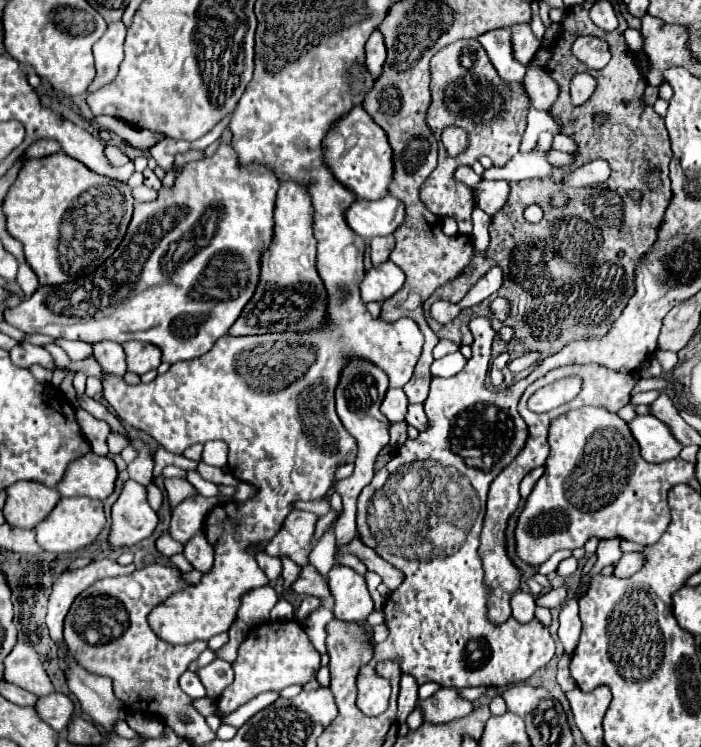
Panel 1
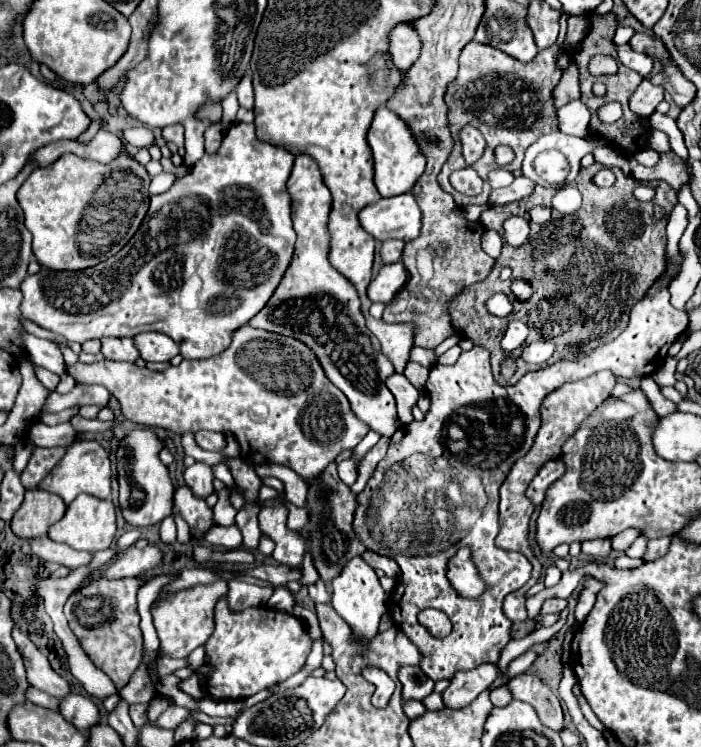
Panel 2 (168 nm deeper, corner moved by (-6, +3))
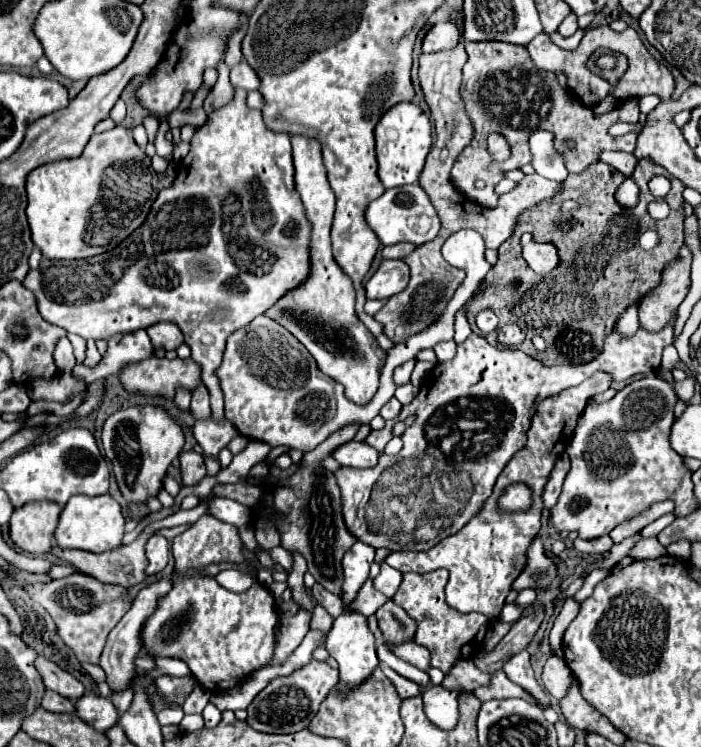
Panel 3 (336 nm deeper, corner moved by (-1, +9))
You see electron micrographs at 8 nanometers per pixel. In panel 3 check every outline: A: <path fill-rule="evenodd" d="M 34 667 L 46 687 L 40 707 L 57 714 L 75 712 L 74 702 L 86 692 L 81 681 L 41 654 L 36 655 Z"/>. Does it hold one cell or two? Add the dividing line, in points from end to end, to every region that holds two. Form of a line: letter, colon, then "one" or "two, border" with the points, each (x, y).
A: two, border (46, 689), (55, 690), (73, 702)

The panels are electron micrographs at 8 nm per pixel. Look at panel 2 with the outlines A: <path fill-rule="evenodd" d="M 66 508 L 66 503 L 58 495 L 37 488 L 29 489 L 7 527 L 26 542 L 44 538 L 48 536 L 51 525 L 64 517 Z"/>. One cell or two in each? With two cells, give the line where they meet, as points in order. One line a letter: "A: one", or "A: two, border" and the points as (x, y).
A: one

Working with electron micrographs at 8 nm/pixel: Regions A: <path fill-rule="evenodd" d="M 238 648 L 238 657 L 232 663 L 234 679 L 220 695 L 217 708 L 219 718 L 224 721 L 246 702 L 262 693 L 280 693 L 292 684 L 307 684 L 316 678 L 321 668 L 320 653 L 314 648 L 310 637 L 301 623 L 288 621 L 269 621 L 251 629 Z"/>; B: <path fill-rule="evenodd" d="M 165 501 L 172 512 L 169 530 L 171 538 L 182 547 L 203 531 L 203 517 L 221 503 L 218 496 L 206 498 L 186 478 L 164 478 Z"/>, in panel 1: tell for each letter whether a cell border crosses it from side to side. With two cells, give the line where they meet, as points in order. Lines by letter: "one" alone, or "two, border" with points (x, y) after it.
A: one
B: two, border (199, 496), (186, 498), (172, 513)

